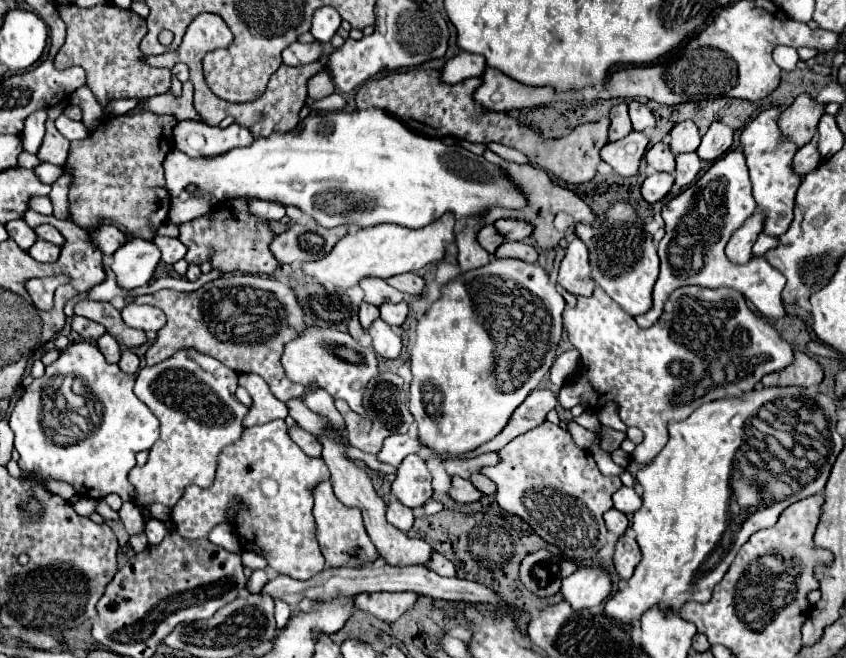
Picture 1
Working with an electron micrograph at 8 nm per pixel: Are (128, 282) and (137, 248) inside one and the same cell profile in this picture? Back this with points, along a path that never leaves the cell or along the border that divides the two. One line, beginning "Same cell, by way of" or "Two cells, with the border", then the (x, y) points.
Same cell, by way of (126, 278)

